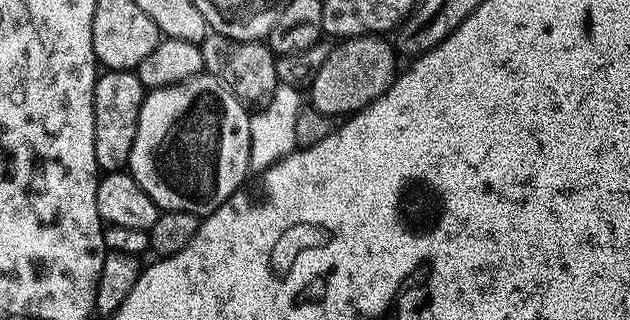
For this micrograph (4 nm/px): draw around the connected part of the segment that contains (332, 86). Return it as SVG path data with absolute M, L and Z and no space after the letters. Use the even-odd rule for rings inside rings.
M356 35L354 39L338 42L323 61L323 69L315 73L315 81L308 88L311 106L319 113L334 117L352 117L371 105L393 84L397 63L393 60L395 47L381 35Z

